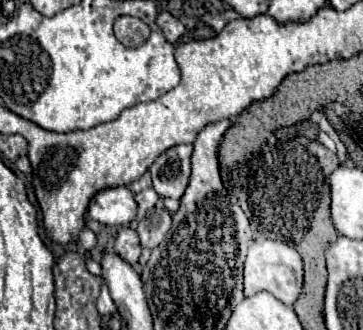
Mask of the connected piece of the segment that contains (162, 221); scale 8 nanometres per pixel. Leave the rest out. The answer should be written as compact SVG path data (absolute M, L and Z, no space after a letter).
M158 204L158 206L154 206L146 216L144 216L144 220L140 220L140 224L138 224L138 236L140 236L140 244L144 246L144 248L156 248L162 240L164 240L164 236L168 234L168 230L170 230L170 226L172 226L172 216L170 216L170 212L162 206L162 204Z

